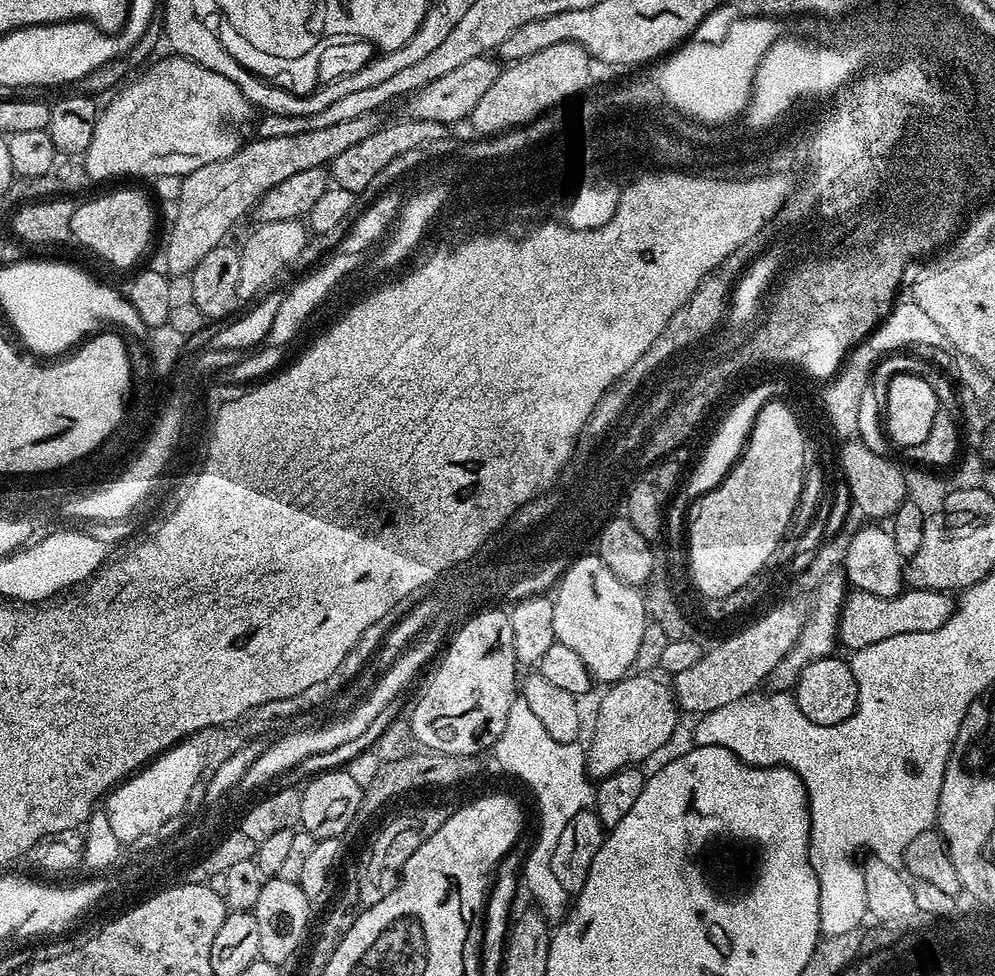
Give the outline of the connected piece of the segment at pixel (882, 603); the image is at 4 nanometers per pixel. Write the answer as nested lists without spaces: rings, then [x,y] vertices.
[[[908,588],[894,598],[882,598],[866,590],[852,590],[845,595],[844,605],[840,608],[840,630],[838,640],[848,650],[857,652],[874,642],[883,642],[885,638],[894,638],[894,634],[912,634],[938,630],[951,618],[954,600],[947,592]]]

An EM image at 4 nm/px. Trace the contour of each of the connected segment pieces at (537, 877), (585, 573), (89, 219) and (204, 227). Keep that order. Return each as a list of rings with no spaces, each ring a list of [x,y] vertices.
[[[518,698],[510,706],[510,714],[506,714],[506,730],[502,730],[502,734],[494,746],[495,752],[501,770],[517,776],[522,783],[528,784],[529,790],[536,795],[536,804],[540,807],[540,833],[537,834],[532,849],[527,849],[522,865],[522,884],[523,887],[525,884],[532,891],[533,898],[541,904],[537,905],[542,909],[544,919],[549,922],[559,922],[568,914],[570,893],[562,890],[562,885],[555,880],[554,874],[550,870],[550,857],[554,855],[554,845],[557,844],[562,829],[566,827],[566,822],[570,822],[570,818],[574,818],[574,814],[589,807],[594,800],[594,784],[586,767],[585,745],[580,742],[558,742],[554,738],[550,738],[546,726],[542,726],[542,722],[538,722],[534,710],[530,710],[530,706],[524,699]]]
[[[592,554],[581,555],[572,561],[565,570],[563,576],[555,585],[554,599],[554,634],[556,643],[562,646],[570,646],[574,654],[585,663],[589,675],[593,681],[607,686],[615,684],[616,681],[624,679],[633,671],[638,654],[638,645],[642,642],[642,630],[646,623],[646,609],[643,595],[633,585],[627,584],[625,580],[619,580],[606,566],[603,555]]]
[[[108,192],[105,196],[96,196],[93,200],[88,200],[85,204],[82,202],[76,204],[76,209],[74,210],[74,218],[72,219],[72,234],[71,239],[73,241],[77,240],[84,248],[89,248],[96,256],[101,256],[108,264],[113,264],[116,268],[128,268],[131,264],[136,264],[140,260],[140,255],[148,248],[148,243],[152,240],[152,204],[143,196],[140,192]]]
[[[374,111],[361,114],[352,121],[336,122],[334,126],[323,127],[322,130],[311,130],[302,134],[291,134],[285,137],[259,137],[245,143],[230,158],[222,158],[222,162],[210,162],[206,166],[198,166],[190,174],[186,174],[180,181],[180,193],[176,196],[176,217],[172,220],[172,229],[168,232],[168,245],[164,248],[164,264],[167,275],[187,277],[210,250],[214,250],[220,244],[229,239],[228,231],[255,209],[257,202],[261,200],[278,182],[299,174],[302,170],[314,170],[331,165],[338,154],[342,154],[350,146],[358,146],[362,138],[370,138],[382,126],[381,113]]]

